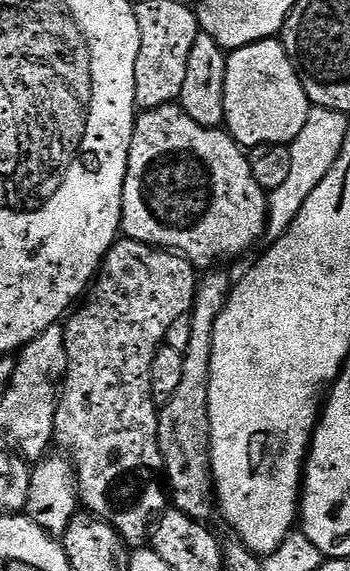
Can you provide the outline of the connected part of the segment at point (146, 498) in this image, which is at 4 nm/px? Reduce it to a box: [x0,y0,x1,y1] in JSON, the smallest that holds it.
[54,237,197,549]

